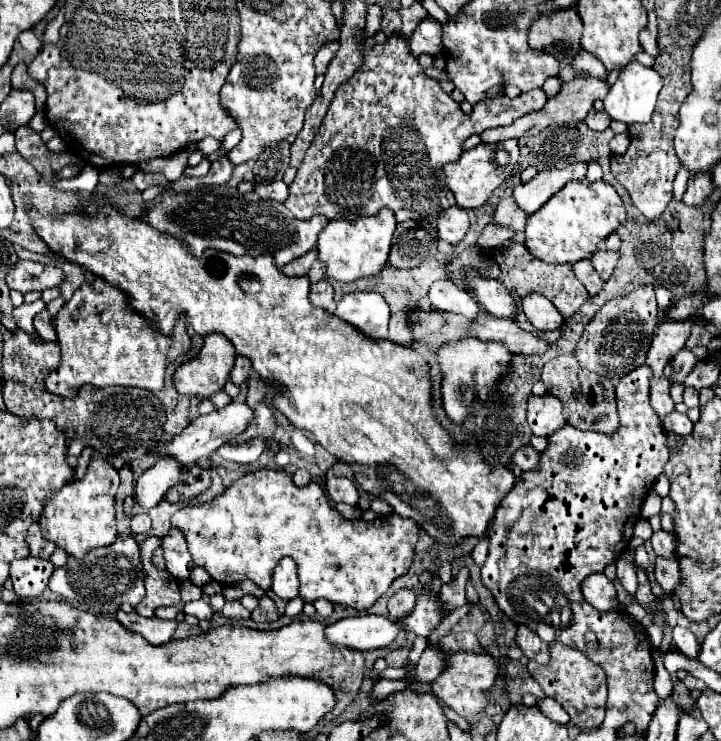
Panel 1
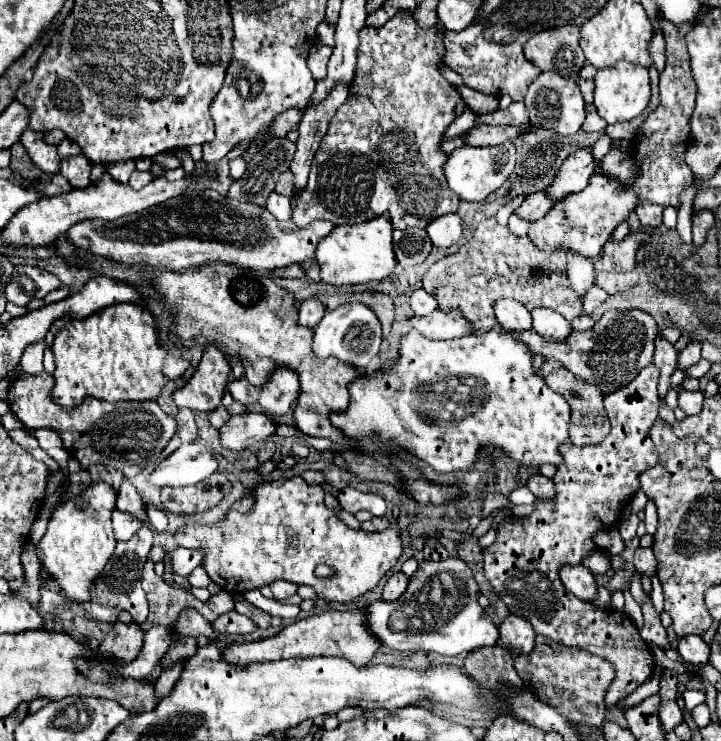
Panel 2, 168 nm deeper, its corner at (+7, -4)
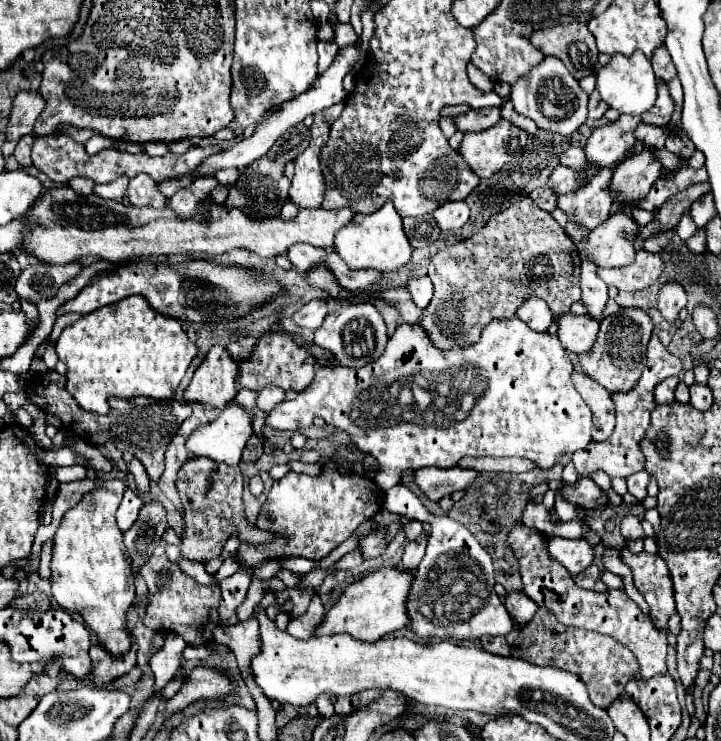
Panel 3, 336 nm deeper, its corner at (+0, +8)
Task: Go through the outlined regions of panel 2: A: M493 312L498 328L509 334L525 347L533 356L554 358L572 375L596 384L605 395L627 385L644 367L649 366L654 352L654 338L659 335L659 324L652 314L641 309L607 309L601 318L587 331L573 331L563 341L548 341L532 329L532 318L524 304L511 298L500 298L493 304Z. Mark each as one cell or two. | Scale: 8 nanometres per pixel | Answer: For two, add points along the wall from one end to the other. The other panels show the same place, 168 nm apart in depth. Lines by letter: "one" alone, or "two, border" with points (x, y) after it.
A: two, border (500, 329), (516, 330), (531, 329)

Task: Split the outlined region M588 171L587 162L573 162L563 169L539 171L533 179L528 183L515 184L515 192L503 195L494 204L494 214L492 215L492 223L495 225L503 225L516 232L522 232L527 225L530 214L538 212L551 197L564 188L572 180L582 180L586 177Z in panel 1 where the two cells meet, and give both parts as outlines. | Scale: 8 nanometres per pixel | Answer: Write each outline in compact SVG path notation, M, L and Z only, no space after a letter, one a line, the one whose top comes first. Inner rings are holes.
M573 162L569 166L563 169L554 169L554 170L544 170L539 171L533 179L528 183L519 183L515 184L515 192L511 190L510 194L515 198L516 203L523 209L524 212L527 212L528 215L538 212L544 204L546 204L551 197L564 188L572 180L582 180L586 177L588 171L587 162Z
M510 193L503 195L494 204L492 223L503 225L516 232L522 232L527 225L530 215L517 205L515 198Z

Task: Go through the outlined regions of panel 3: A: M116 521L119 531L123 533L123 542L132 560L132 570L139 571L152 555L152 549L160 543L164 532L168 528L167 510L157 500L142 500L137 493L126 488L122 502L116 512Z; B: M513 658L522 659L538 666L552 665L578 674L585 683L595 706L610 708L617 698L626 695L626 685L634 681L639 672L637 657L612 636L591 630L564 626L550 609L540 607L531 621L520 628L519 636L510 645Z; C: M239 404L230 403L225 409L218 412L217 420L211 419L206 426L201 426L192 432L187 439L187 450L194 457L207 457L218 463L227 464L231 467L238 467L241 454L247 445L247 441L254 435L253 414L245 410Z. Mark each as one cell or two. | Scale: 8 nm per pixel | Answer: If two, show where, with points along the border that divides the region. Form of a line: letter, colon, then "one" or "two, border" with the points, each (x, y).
A: two, border (143, 500), (133, 523), (123, 533)
B: one
C: one

